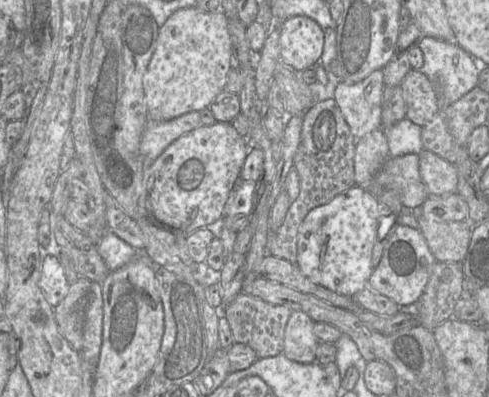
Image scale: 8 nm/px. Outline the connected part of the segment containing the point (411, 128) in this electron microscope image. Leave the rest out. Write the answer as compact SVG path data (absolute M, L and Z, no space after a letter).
M407 118L394 123L390 127L382 127L387 139L391 157L406 154L418 154L424 150L421 131L422 127Z

